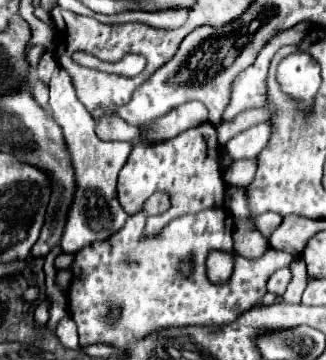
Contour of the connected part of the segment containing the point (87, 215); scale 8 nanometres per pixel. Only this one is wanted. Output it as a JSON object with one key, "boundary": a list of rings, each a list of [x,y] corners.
{"boundary":[[[58,67],[50,79],[50,109],[54,119],[64,131],[64,141],[70,151],[72,169],[76,175],[76,193],[68,219],[64,225],[60,247],[64,253],[76,253],[80,247],[92,243],[94,239],[108,239],[116,233],[128,219],[126,211],[118,203],[116,179],[130,154],[130,143],[124,141],[102,141],[94,133],[94,119],[88,115],[84,105],[78,101],[68,73]]]}

